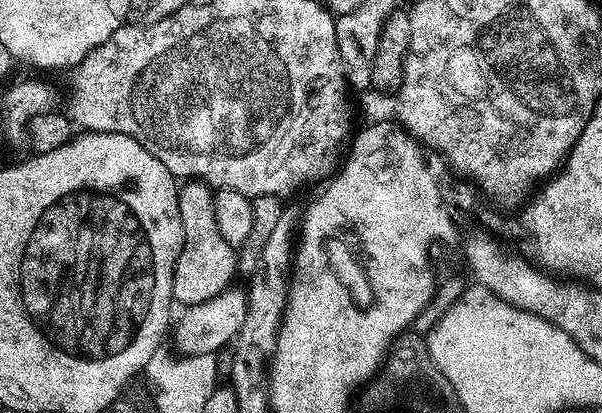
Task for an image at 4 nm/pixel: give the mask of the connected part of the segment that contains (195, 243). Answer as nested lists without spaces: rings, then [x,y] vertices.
[[[186,182],[179,187],[180,222],[184,226],[184,242],[174,267],[174,295],[183,305],[211,300],[235,283],[238,254],[235,245],[224,242],[224,234],[216,226],[214,192],[209,184]]]

